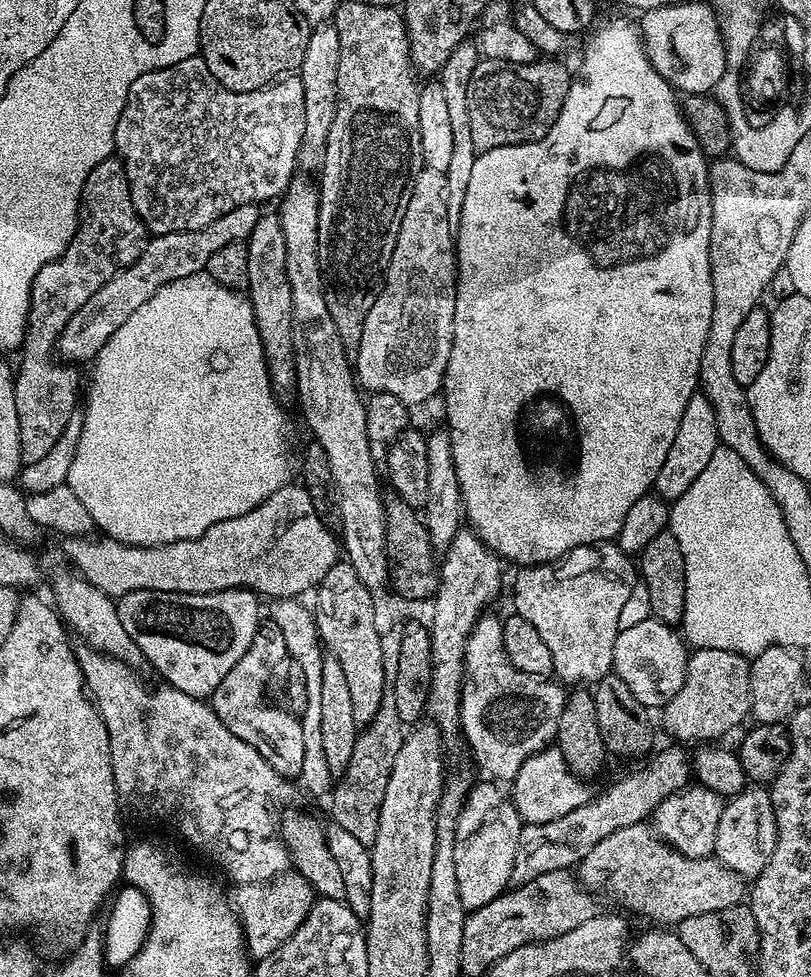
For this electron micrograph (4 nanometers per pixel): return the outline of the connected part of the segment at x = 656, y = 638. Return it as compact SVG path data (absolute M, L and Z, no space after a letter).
M646 618L630 630L620 630L614 642L612 667L615 675L630 686L630 690L649 710L663 709L664 705L682 690L682 682L688 669L689 645L673 625L655 618Z

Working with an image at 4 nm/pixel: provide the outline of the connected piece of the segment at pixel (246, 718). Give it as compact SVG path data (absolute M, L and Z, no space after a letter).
M271 618L261 619L260 625L254 630L254 638L250 638L250 646L246 646L246 654L234 662L230 669L230 674L218 682L218 686L213 690L210 703L218 714L218 718L235 736L242 738L270 766L285 778L299 777L302 770L302 754L306 754L306 745L302 742L302 726L299 719L291 714L276 716L272 708L264 701L264 687L268 684L268 679L276 672L276 667L283 660L289 659L286 637L282 635L282 629L278 622Z

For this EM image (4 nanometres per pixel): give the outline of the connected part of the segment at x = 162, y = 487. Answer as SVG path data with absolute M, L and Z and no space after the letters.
M207 271L198 274L190 274L190 278L178 278L178 282L162 286L158 290L158 294L154 294L154 298L150 298L150 302L146 302L140 309L134 310L134 314L130 314L130 318L126 318L125 324L119 328L116 333L110 337L110 342L106 342L106 346L102 346L102 350L91 361L92 381L87 381L86 392L88 388L88 405L82 408L84 414L84 429L82 430L82 438L78 442L78 454L74 454L74 463L70 465L68 471L67 484L70 490L74 490L74 494L78 494L78 502L82 502L82 506L86 506L86 510L90 510L90 518L93 525L97 529L101 528L105 537L117 540L123 544L133 544L139 548L154 548L159 544L173 544L179 540L193 540L202 535L206 530L210 530L210 526L214 526L223 520L230 518L238 518L242 514L246 514L250 510L254 510L254 506L258 506L266 498L270 498L270 494L274 494L289 483L288 476L288 416L284 413L284 408L279 404L278 394L272 388L272 383L268 377L268 367L266 366L266 358L262 350L262 338L258 338L258 326L254 322L254 314L252 313L252 303L249 302L247 295L241 294L239 291L227 288L218 283L214 278L208 276Z

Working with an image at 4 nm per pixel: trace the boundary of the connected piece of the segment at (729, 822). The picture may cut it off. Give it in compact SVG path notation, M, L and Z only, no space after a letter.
M748 786L738 795L731 797L725 803L722 810L722 818L718 822L718 838L716 839L715 859L720 860L742 877L755 878L770 862L770 854L774 854L776 845L776 819L774 818L774 806L769 789L764 786Z

